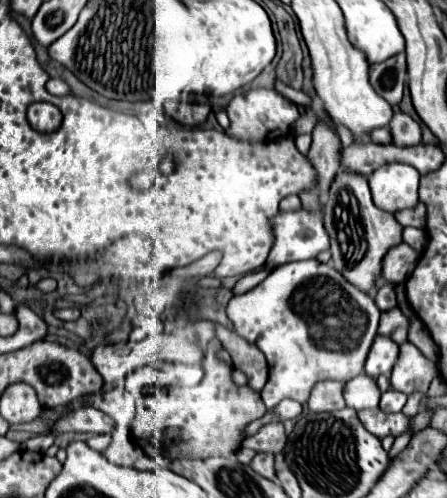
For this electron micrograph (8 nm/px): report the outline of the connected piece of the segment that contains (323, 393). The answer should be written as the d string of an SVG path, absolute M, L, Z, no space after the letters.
M337 380L317 382L309 396L309 410L311 412L333 412L333 410L345 408L343 388L345 388L345 382L337 382Z

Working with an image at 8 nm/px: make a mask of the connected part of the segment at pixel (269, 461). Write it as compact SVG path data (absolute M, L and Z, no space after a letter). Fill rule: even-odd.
M257 454L251 462L251 468L261 474L263 478L271 480L271 482L277 482L277 476L275 476L275 468L273 468L273 456L269 454Z

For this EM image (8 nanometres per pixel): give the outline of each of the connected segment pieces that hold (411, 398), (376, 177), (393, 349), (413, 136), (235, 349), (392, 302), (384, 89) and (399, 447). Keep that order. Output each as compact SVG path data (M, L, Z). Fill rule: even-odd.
M415 392L408 396L407 402L402 410L403 414L409 416L409 418L413 418L415 414L421 412L421 399L422 394L419 392Z
M389 162L369 176L369 188L373 202L385 212L393 214L403 208L413 208L419 202L419 172L409 164Z
M377 336L365 362L365 374L371 378L377 378L381 374L391 376L397 356L399 356L399 346L385 336Z
M397 112L391 120L393 144L397 146L417 146L421 144L421 126L405 112Z
M215 326L215 336L221 340L223 348L231 354L233 368L245 372L247 386L255 392L261 392L261 388L267 382L267 362L259 348L253 348L253 344L241 340L233 330L227 330L225 326Z
M383 284L383 286L377 290L377 296L375 296L375 304L377 304L377 308L379 308L381 312L397 308L395 286L393 286L393 284Z
M405 52L391 56L391 60L373 64L371 80L379 96L383 96L389 104L399 104L403 98L403 90L407 88L409 82Z
M407 431L401 434L401 436L398 436L395 438L393 448L389 452L390 459L393 459L398 453L400 453L405 447L409 444L411 440L411 436L413 435L413 432Z

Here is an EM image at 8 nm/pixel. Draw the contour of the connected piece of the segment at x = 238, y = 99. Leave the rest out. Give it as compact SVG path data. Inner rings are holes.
M253 88L233 98L227 106L227 114L231 120L231 128L227 130L227 134L231 134L233 138L271 142L291 132L295 120L299 118L299 108L291 100L283 98L275 88Z

